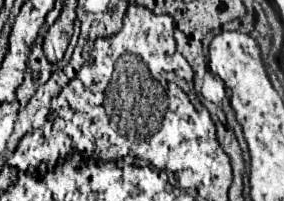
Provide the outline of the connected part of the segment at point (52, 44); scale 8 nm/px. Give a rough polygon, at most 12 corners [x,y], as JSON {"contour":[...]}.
{"contour":[[72,23],[48,29],[44,55],[58,63],[72,37]]}

